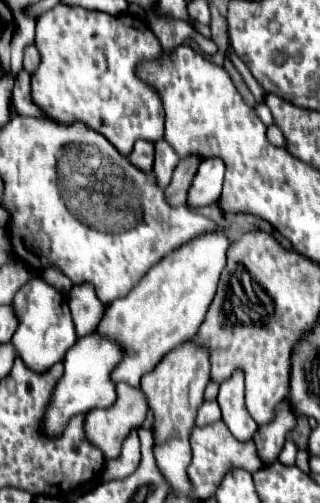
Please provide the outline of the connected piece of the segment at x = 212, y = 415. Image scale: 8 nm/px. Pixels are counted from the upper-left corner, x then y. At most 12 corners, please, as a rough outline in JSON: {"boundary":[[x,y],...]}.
{"boundary":[[215,399],[203,401],[195,425],[203,427],[221,419]]}

